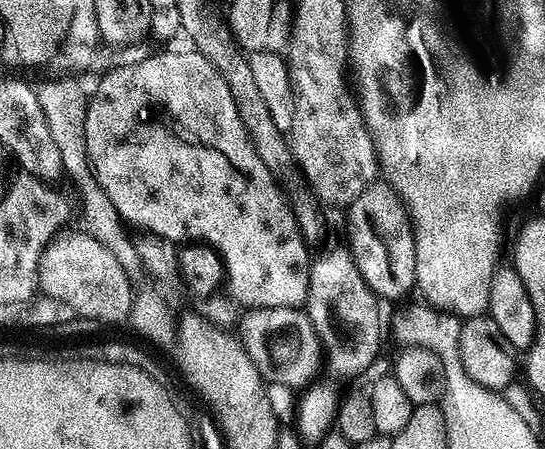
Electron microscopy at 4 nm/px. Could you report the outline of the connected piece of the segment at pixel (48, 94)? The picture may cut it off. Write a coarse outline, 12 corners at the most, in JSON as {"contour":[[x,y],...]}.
{"contour":[[75,77],[38,84],[63,168],[81,187],[82,230],[125,253],[128,224],[85,149],[88,92]]}

